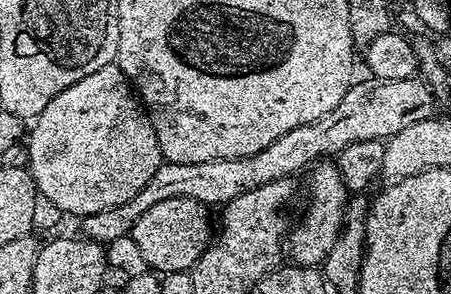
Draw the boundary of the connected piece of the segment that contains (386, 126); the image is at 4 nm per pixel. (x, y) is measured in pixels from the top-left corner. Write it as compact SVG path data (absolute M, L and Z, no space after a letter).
M366 77L366 82L354 81L347 88L343 100L331 108L319 120L303 124L299 128L291 128L291 132L283 132L279 140L271 140L267 148L255 152L251 156L238 158L216 158L202 162L166 162L162 161L155 174L131 200L123 204L115 204L115 208L103 208L103 212L86 214L80 219L80 233L93 242L108 244L119 236L129 234L135 220L151 208L167 198L191 198L207 208L224 207L235 196L257 188L271 180L287 178L296 175L296 170L308 167L324 156L335 156L356 142L377 142L388 140L394 134L411 124L421 122L430 117L433 110L434 87L420 77L407 79L379 79Z

